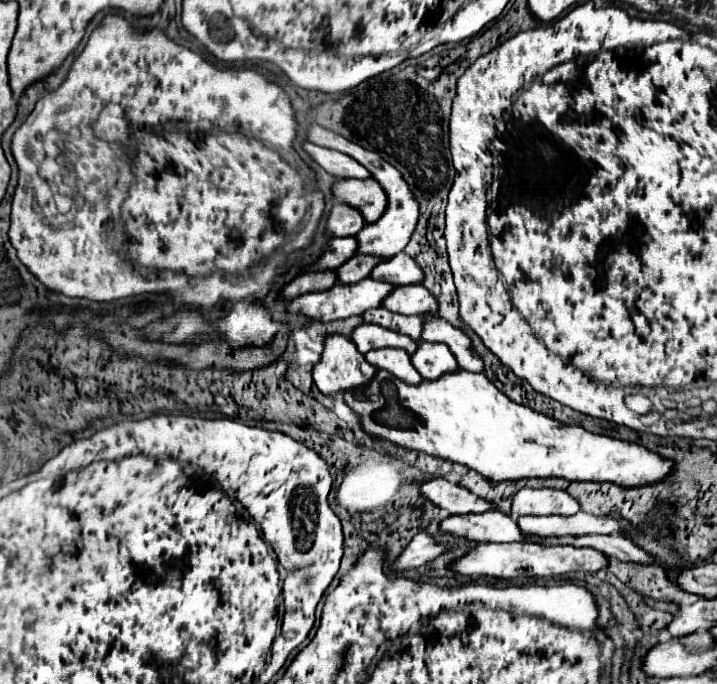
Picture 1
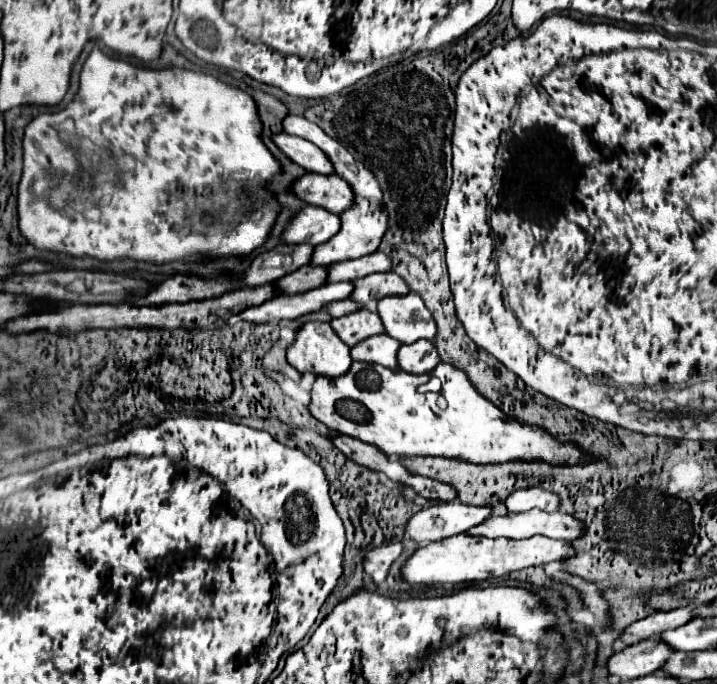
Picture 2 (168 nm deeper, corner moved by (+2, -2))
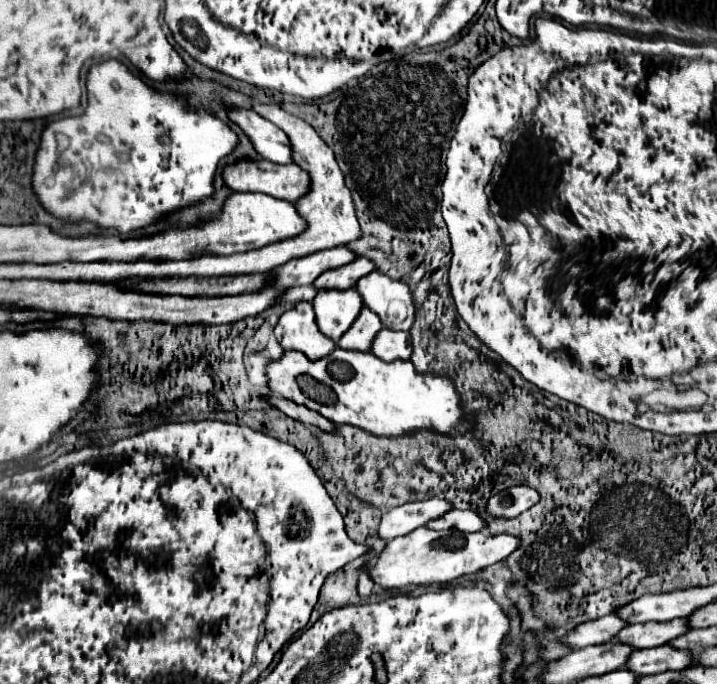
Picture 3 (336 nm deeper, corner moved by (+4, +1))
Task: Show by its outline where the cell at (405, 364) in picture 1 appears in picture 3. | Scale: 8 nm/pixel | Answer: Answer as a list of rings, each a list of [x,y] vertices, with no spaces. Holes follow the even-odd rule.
[[[362,308],[362,314],[352,324],[352,328],[340,338],[338,346],[346,350],[370,352],[370,340],[374,340],[374,332],[378,332],[378,328],[384,328],[380,318],[368,308]]]

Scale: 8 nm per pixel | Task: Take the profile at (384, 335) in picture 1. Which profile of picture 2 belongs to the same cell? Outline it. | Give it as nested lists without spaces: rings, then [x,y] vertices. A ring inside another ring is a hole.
[[[366,307],[344,317],[332,319],[330,327],[348,347],[354,347],[356,343],[360,343],[360,339],[366,339],[368,335],[376,335],[376,331],[384,331],[380,317]]]

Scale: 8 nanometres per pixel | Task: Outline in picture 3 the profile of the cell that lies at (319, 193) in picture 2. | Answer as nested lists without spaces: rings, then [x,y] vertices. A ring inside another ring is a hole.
[[[238,162],[224,170],[226,184],[236,192],[262,192],[280,200],[296,202],[310,192],[310,176],[296,164]]]

